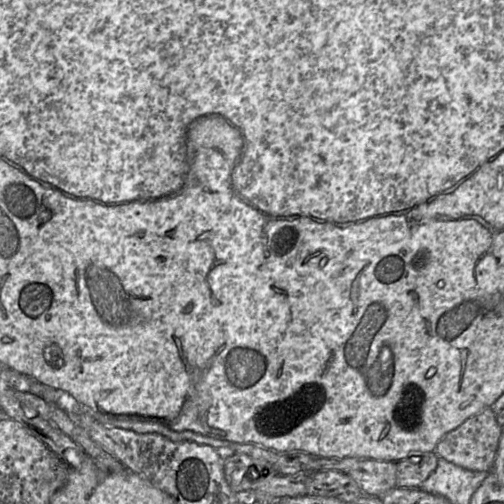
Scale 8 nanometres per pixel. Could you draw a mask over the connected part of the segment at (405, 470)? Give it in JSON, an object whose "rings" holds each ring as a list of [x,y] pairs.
{"rings":[[[428,451],[398,461],[396,487],[420,487],[437,468],[438,459],[435,451]]]}

